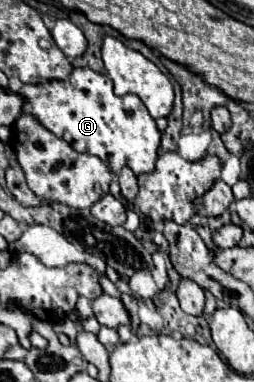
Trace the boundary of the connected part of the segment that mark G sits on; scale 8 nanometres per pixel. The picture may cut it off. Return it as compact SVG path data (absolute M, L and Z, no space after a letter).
M73 69L69 81L49 81L45 85L23 85L19 93L27 99L23 113L37 117L53 135L65 139L73 149L87 151L103 159L117 175L125 165L135 175L155 167L161 131L137 95L117 97L107 75L91 69Z

